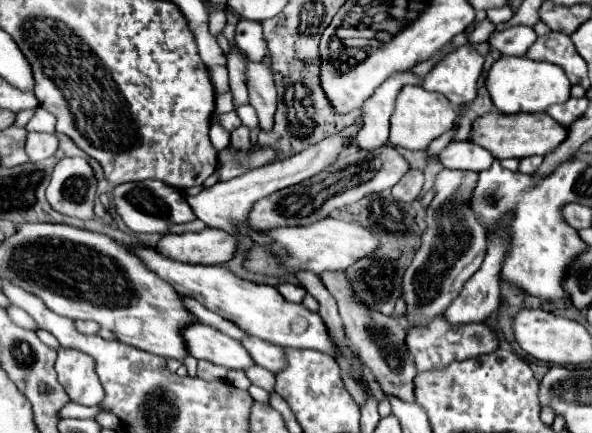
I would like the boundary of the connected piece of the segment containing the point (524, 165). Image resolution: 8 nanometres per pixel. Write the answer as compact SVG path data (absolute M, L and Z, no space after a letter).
M540 155L524 157L524 159L520 159L520 167L518 167L518 171L520 171L520 173L534 173L534 171L538 169L540 163L542 163L542 157L540 157Z

